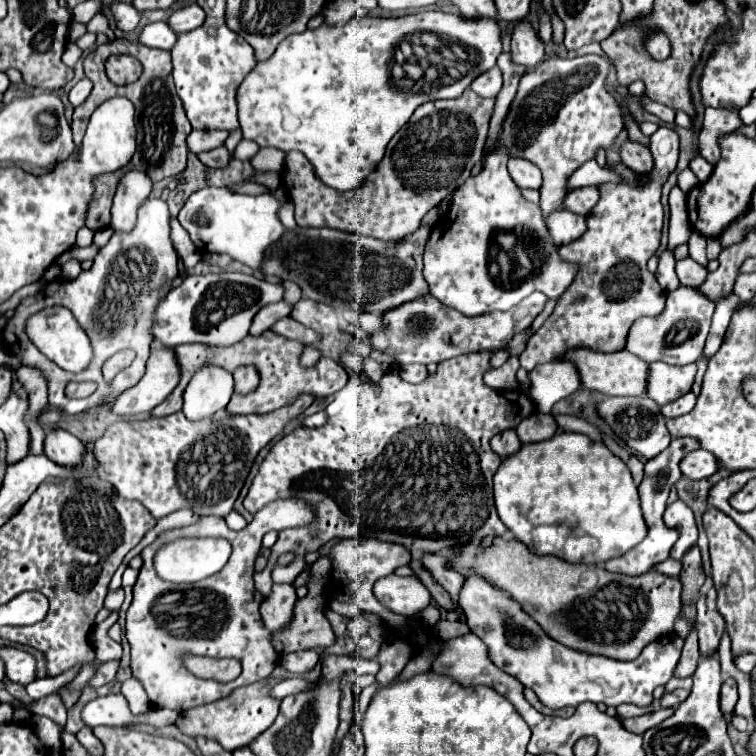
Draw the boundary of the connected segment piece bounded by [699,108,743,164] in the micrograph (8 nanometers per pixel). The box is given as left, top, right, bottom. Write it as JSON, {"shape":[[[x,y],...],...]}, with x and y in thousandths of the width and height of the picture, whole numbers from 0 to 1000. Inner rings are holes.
{"shape":[[[935,143],[933,146],[933,156],[930,156],[930,169],[925,175],[925,196],[927,196],[927,206],[940,214],[948,217],[954,198],[948,190],[948,183],[954,177],[978,172],[983,167],[980,156],[978,156],[978,146],[975,143]]]}

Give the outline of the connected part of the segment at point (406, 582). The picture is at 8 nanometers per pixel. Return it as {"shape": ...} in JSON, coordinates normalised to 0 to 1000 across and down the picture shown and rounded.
{"shape":[[[515,759],[496,772],[493,783],[509,804],[538,817],[554,812],[570,796],[567,780],[557,772],[552,762],[530,765],[525,759]]]}

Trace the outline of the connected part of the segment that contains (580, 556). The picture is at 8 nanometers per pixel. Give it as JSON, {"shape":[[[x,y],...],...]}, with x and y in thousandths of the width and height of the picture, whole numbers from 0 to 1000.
{"shape":[[[742,571],[742,574],[734,574],[729,582],[718,582],[718,585],[708,585],[708,587],[692,587],[684,601],[679,601],[679,603],[673,603],[673,606],[668,606],[663,611],[660,622],[655,624],[652,638],[655,638],[655,646],[652,646],[655,669],[657,669],[657,677],[660,677],[663,690],[700,725],[700,730],[708,730],[708,733],[731,733],[737,738],[745,738],[745,741],[755,743],[755,746],[798,749],[803,741],[816,738],[816,735],[824,735],[827,730],[832,730],[837,722],[843,722],[851,714],[851,709],[856,709],[856,693],[851,688],[851,677],[848,677],[848,669],[845,669],[843,643],[837,640],[837,632],[835,632],[832,619],[811,598],[806,598],[806,593],[800,587],[784,585],[774,574]]]}

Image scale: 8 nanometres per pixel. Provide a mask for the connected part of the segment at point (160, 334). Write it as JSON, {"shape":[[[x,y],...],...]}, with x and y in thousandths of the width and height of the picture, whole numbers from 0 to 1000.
{"shape":[[[290,360],[271,365],[253,362],[205,407],[200,442],[221,460],[231,460],[247,452],[306,458],[329,442],[332,423],[343,407],[374,397],[374,389],[377,381],[372,376],[358,376],[353,370],[316,360]]]}

